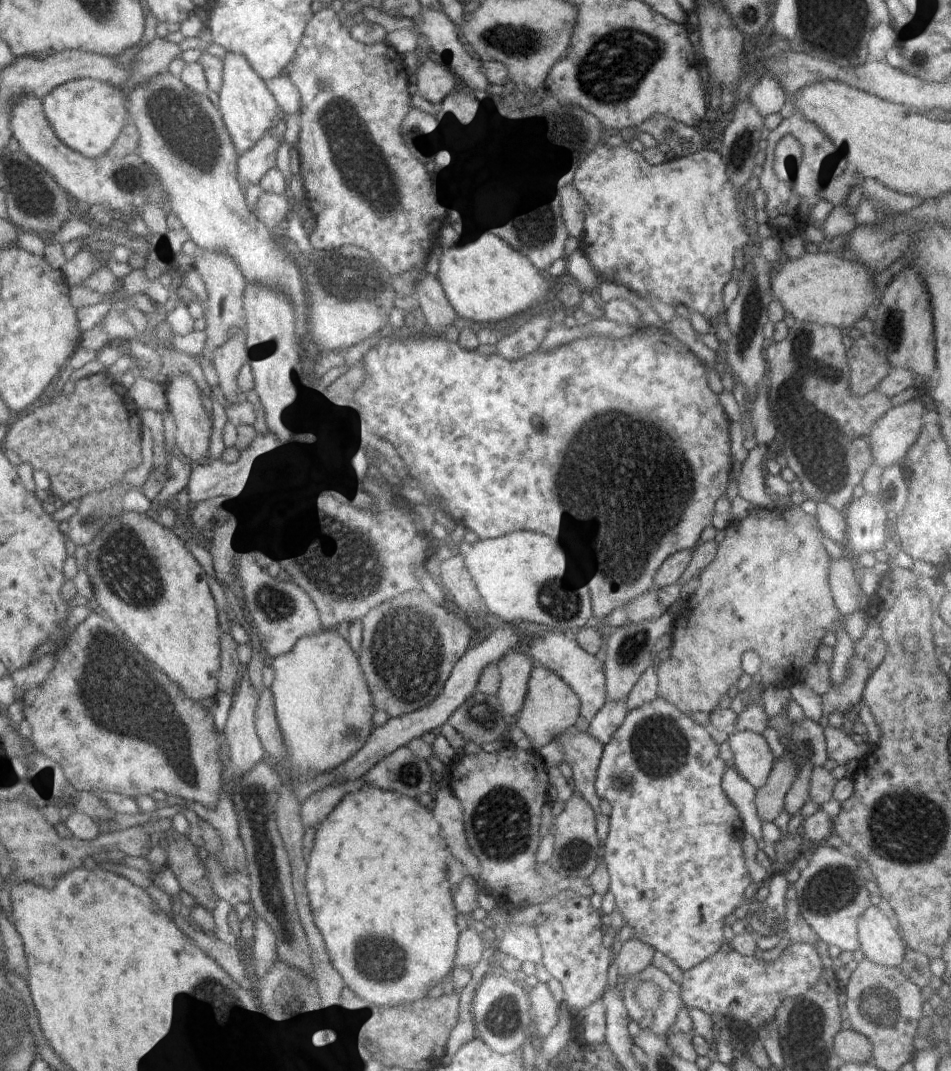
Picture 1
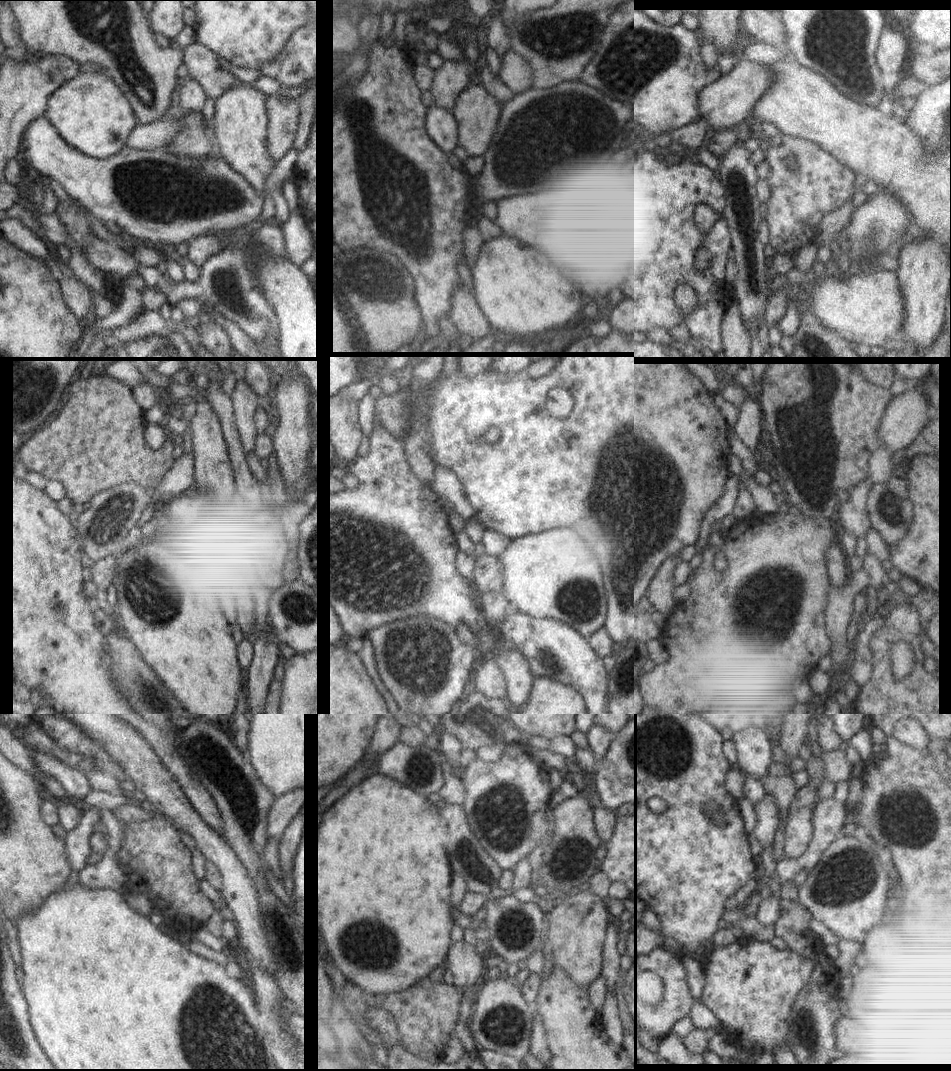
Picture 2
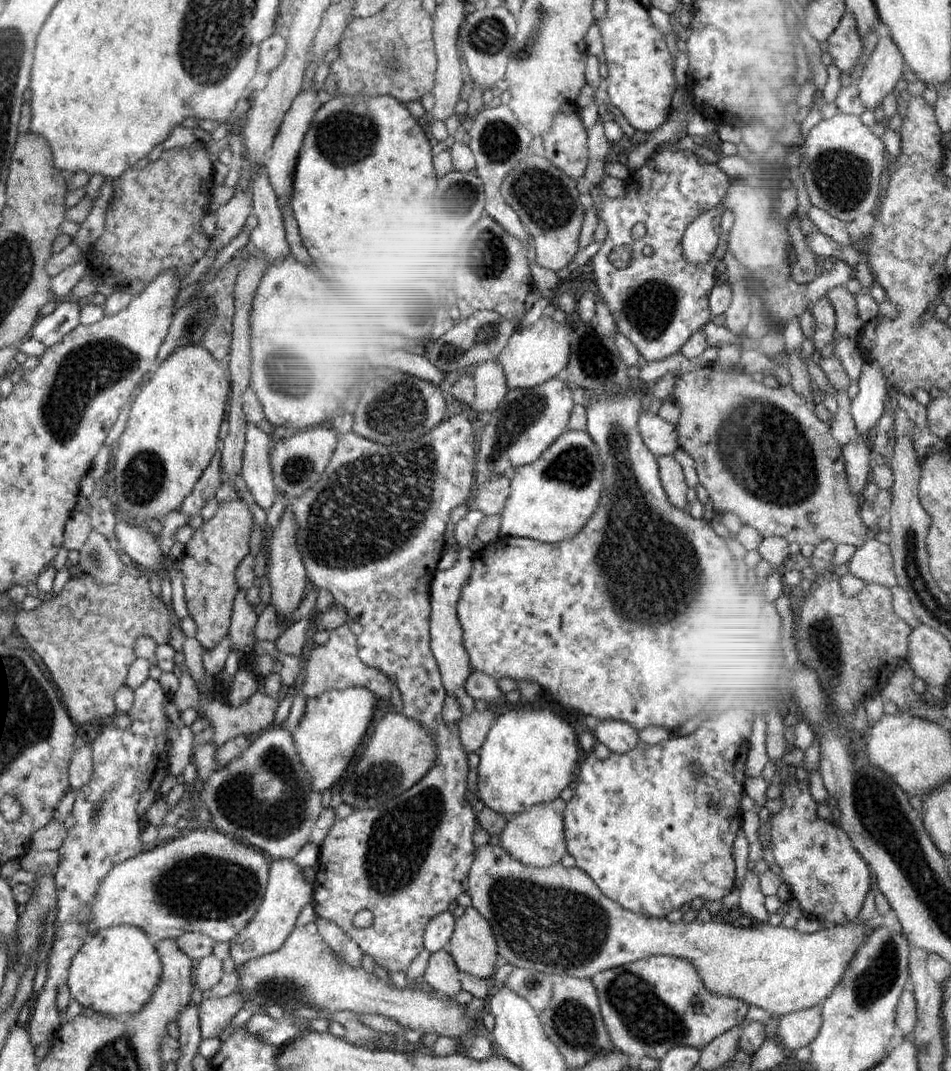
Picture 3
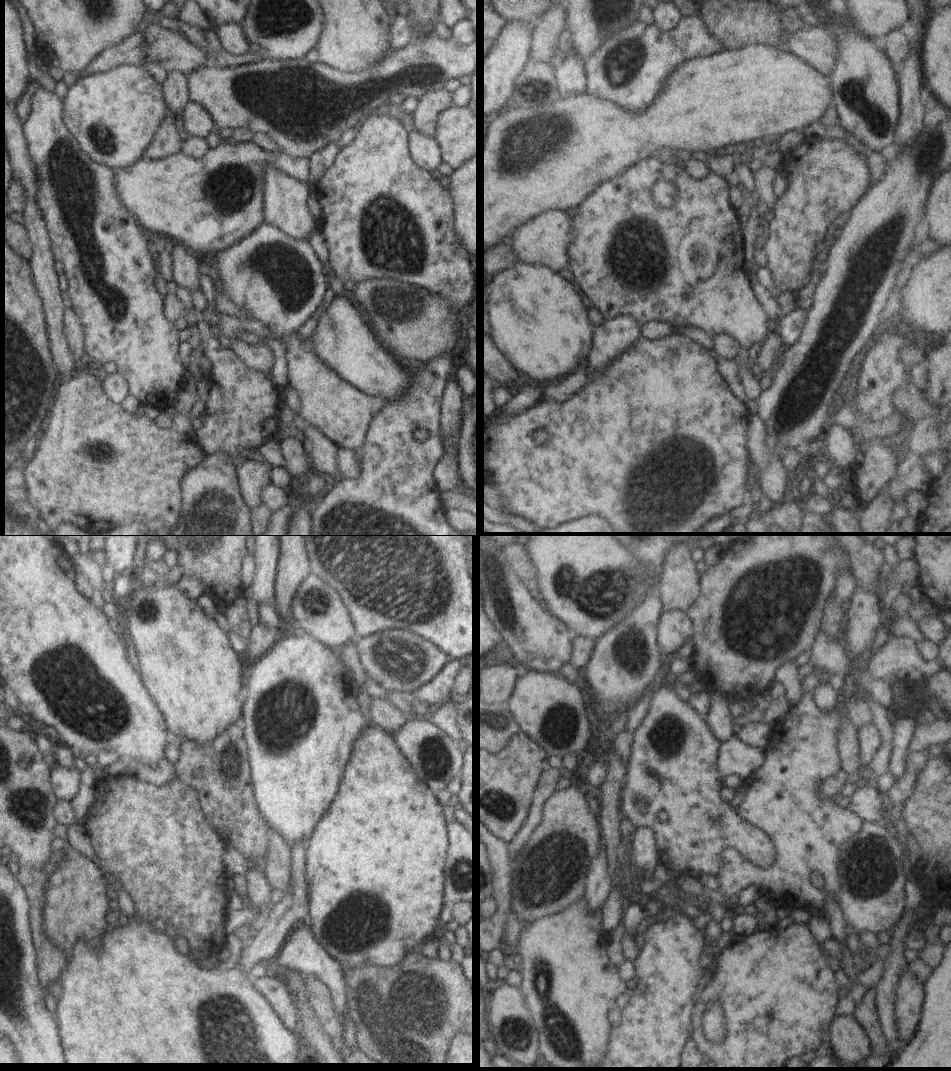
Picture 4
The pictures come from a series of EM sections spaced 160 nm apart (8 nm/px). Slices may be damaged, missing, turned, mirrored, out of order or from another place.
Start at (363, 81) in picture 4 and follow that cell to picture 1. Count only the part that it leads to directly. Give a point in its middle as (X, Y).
(252, 166)

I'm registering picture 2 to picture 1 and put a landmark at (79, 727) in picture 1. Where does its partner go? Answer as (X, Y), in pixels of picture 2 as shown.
(66, 724)

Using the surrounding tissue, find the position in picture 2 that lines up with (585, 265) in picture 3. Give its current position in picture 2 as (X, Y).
(597, 799)

